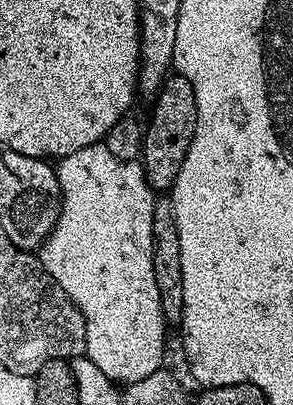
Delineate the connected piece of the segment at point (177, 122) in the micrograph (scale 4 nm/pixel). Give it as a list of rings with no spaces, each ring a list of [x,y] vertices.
[[[172,73],[165,79],[154,96],[156,104],[152,116],[146,119],[142,164],[149,186],[156,193],[171,192],[174,181],[178,181],[178,169],[186,161],[186,149],[194,141],[194,129],[198,121],[198,105],[194,101],[192,83],[186,77]]]

